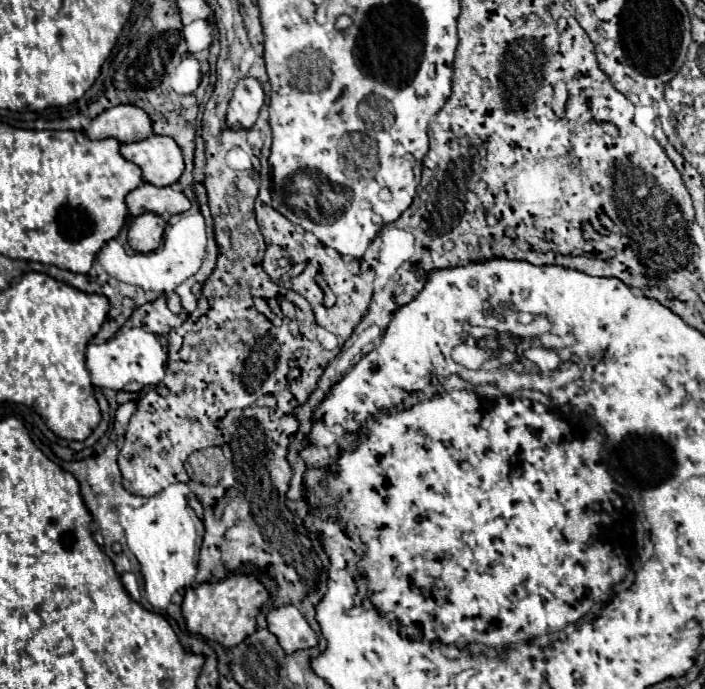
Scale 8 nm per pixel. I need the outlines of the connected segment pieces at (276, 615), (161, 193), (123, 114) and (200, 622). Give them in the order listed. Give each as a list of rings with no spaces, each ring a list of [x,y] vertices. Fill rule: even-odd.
[[[282,605],[278,609],[270,609],[266,619],[268,619],[268,629],[278,637],[286,653],[318,645],[316,633],[312,631],[304,615],[296,609],[296,605]]]
[[[150,183],[140,185],[126,195],[126,205],[132,217],[138,217],[146,211],[158,215],[176,215],[190,209],[190,201],[176,187],[154,187]]]
[[[116,105],[92,119],[86,135],[88,139],[114,137],[120,143],[134,143],[152,135],[152,123],[144,109],[136,105]]]
[[[236,571],[224,581],[202,583],[196,589],[188,589],[182,603],[182,615],[190,633],[218,641],[224,647],[234,647],[256,631],[256,615],[268,599],[266,587],[254,575]]]

